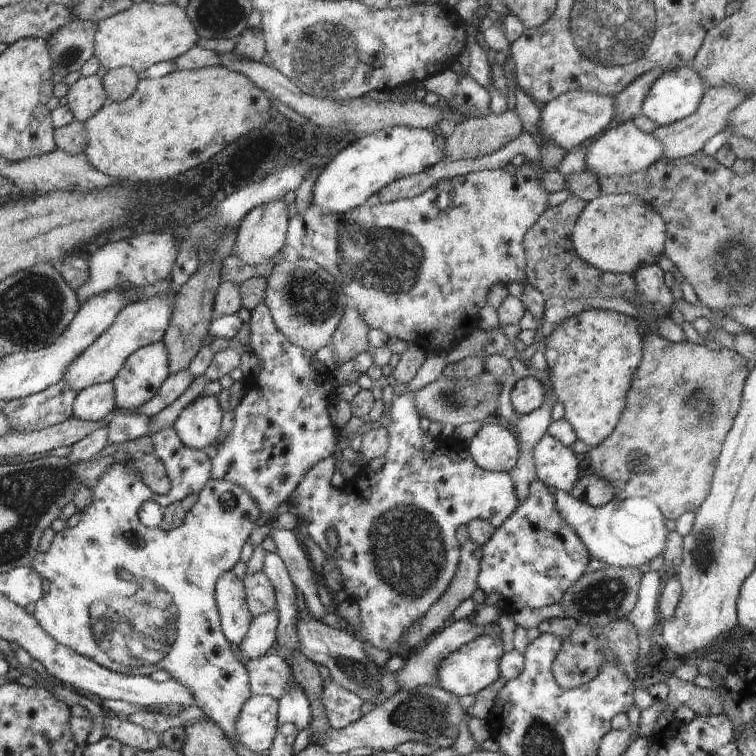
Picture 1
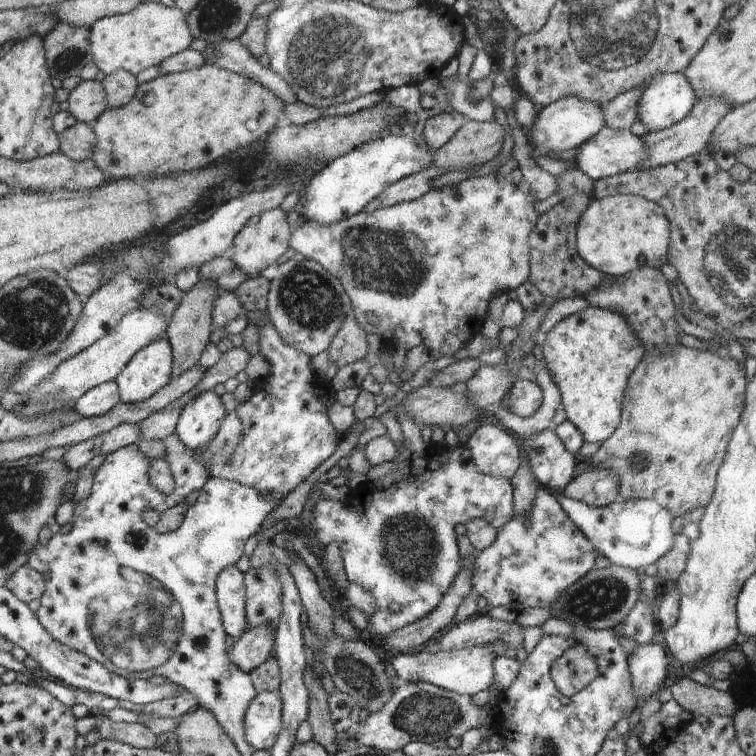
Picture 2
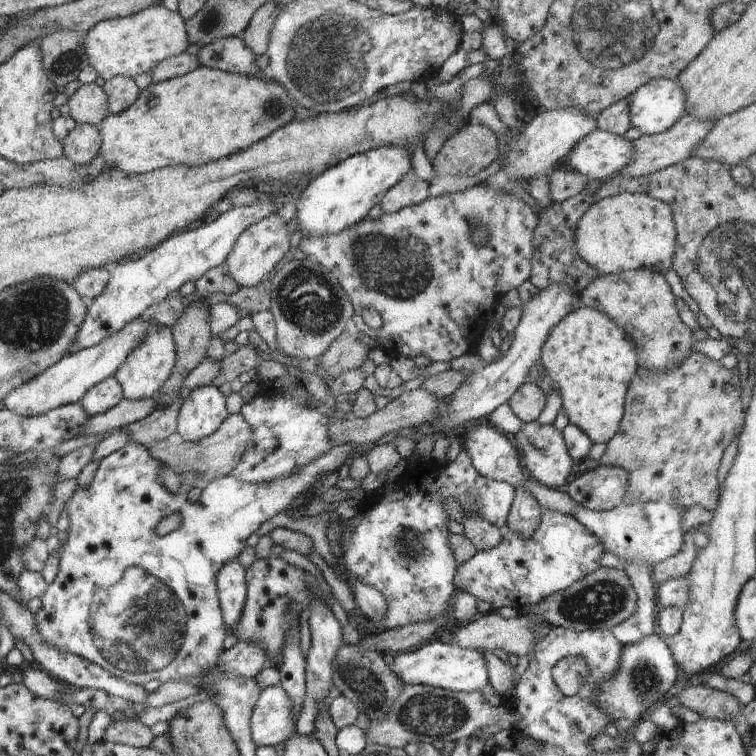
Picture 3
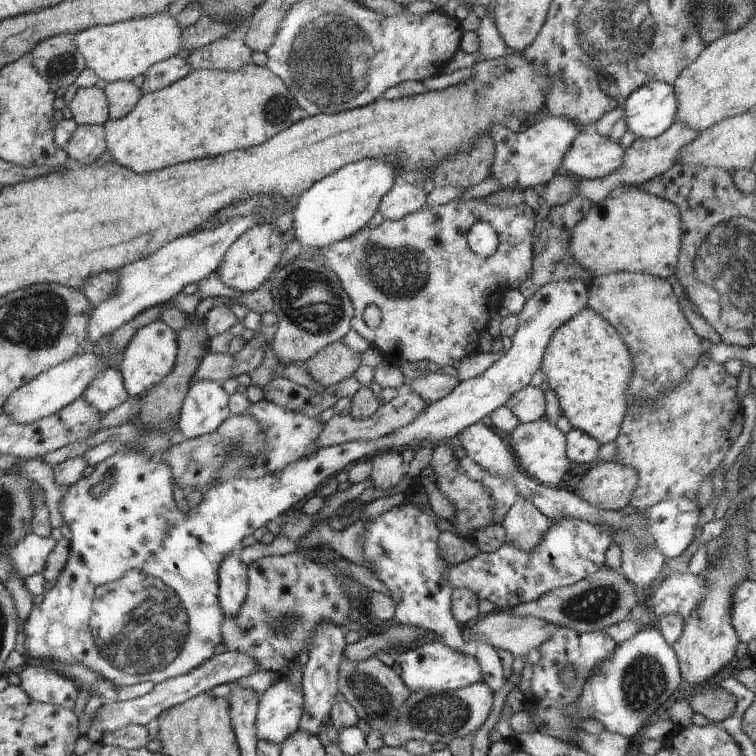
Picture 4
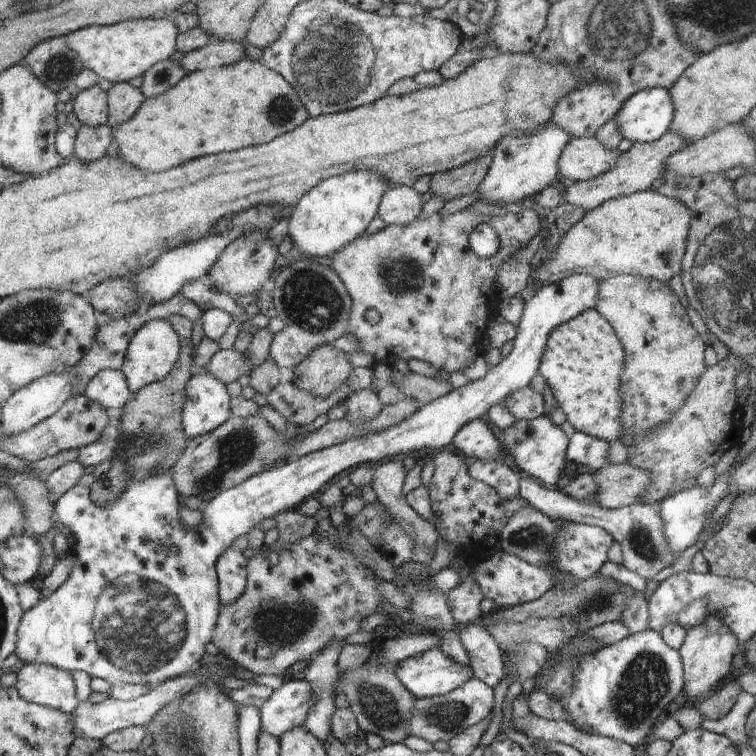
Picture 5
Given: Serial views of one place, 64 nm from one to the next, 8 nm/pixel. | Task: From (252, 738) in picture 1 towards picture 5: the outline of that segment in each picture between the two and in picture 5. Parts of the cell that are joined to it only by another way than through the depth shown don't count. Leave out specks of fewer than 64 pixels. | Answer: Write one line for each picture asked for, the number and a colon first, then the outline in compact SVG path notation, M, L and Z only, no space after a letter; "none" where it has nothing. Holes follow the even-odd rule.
2: M261 692L243 714L243 738L251 750L271 750L281 728L279 692Z
3: M279 686L259 692L259 698L253 704L249 716L249 732L251 742L257 748L273 748L295 734L291 720L291 702Z
4: M277 680L259 696L255 716L257 740L281 746L281 742L295 734L301 718L301 688Z
5: M289 678L281 688L273 690L271 698L261 706L261 732L281 738L283 732L303 726L307 712L315 702L311 684L301 678Z

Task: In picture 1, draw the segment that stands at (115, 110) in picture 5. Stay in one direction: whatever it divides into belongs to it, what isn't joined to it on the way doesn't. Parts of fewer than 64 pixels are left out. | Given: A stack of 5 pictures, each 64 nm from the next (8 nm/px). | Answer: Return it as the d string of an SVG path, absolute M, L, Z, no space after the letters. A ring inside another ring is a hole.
M131 68L109 70L101 78L101 86L105 90L107 102L125 102L129 96L133 96L137 84L139 84L137 72Z

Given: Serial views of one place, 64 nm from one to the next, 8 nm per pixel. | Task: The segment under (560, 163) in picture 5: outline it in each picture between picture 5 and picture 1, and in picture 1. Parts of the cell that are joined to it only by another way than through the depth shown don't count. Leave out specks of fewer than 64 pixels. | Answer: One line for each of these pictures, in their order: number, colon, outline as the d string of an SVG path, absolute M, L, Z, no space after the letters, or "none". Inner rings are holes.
1: M633 122L609 126L603 134L599 134L595 140L587 144L587 154L585 154L585 172L595 174L597 178L609 178L609 176L627 176L627 174L637 174L641 170L647 170L651 164L655 164L661 158L663 146L661 142L651 136L639 132Z
2: M603 128L599 134L595 134L591 140L583 142L573 154L569 154L575 160L575 168L583 172L591 182L597 182L601 178L611 178L629 170L639 170L639 164L647 158L647 146L643 144L641 136L633 136L629 130L609 130Z
3: M597 128L571 148L561 166L579 172L587 180L599 182L621 172L631 158L633 146L625 136L615 136Z
4: M585 130L577 134L561 160L559 172L569 174L577 180L605 178L607 174L619 170L623 164L625 150L619 142L597 134L595 130Z

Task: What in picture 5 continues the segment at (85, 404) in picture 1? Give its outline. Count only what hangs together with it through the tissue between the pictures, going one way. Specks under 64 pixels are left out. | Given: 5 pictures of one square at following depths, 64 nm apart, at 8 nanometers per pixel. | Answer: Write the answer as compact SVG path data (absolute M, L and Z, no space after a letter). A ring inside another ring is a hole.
M101 370L95 374L85 388L85 396L93 402L99 402L105 410L123 408L133 398L121 370Z

